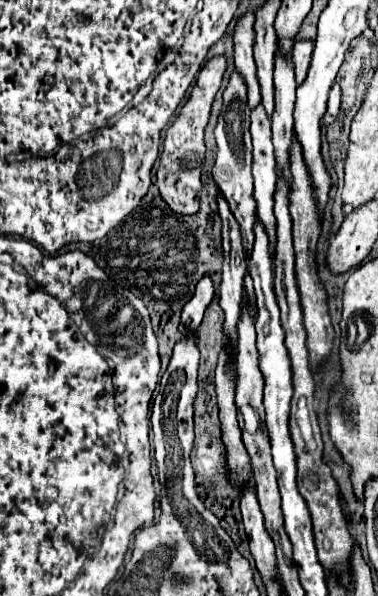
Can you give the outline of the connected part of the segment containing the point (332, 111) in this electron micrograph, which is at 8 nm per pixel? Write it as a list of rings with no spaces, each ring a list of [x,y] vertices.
[[[335,83],[335,85],[331,87],[329,101],[327,101],[327,111],[325,111],[325,117],[323,117],[323,123],[325,123],[325,125],[331,125],[331,123],[337,119],[339,105],[341,105],[341,89],[339,89],[339,85]]]

